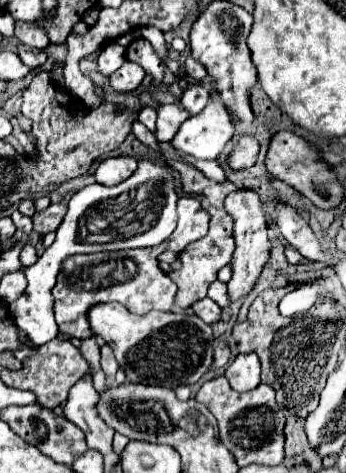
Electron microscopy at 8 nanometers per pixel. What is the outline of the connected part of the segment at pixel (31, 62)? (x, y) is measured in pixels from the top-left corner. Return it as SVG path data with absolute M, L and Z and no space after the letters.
M19 43L19 51L17 51L17 55L21 57L21 61L29 67L29 69L35 69L35 67L39 67L39 65L43 65L45 63L45 59L47 59L47 55L45 55L45 51L39 51L39 53L33 53L33 51L29 51L23 43Z

